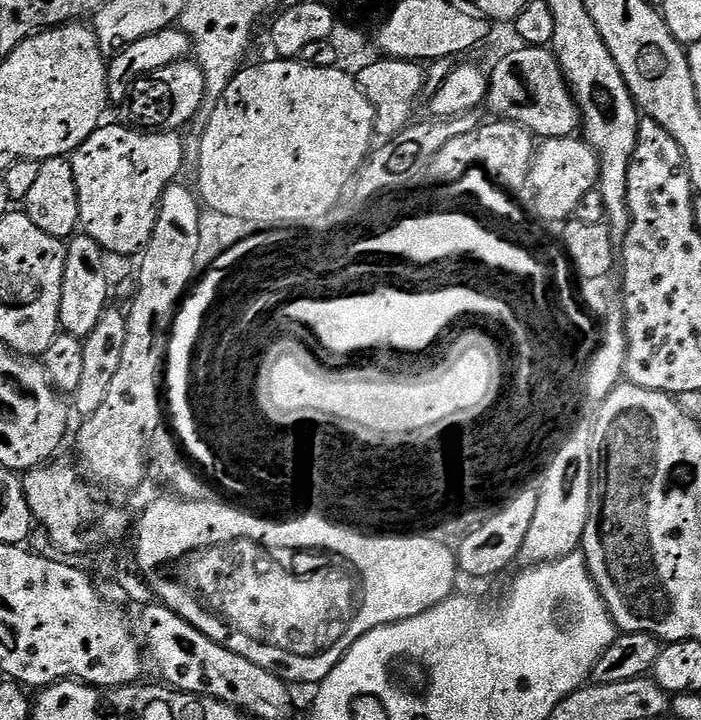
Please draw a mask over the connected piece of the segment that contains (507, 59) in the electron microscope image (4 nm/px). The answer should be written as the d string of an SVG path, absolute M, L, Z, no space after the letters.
M516 46L513 52L508 52L493 68L490 68L488 78L488 98L486 108L493 113L493 117L501 120L509 120L518 126L522 126L533 137L541 141L557 140L567 136L576 136L581 127L580 108L572 97L572 90L568 87L568 79L564 77L564 71L560 69L560 63L556 53L551 47L529 48L527 46Z

